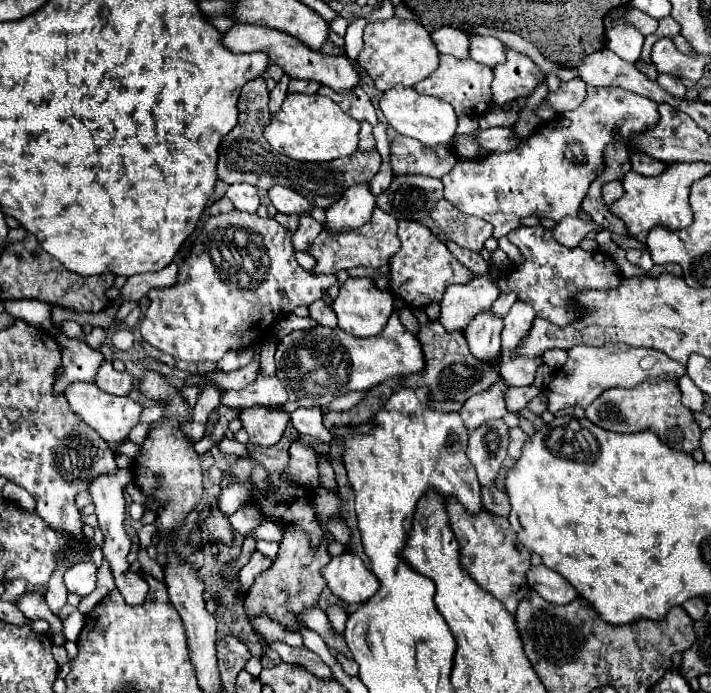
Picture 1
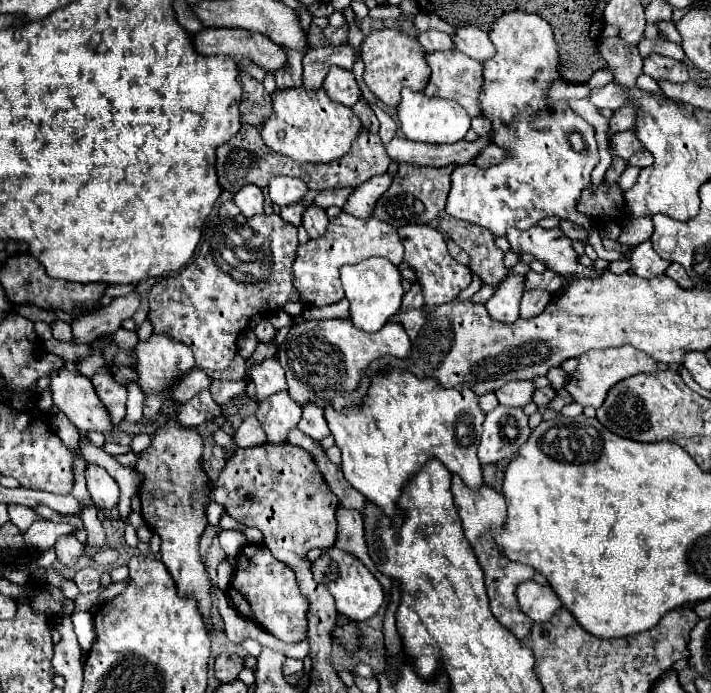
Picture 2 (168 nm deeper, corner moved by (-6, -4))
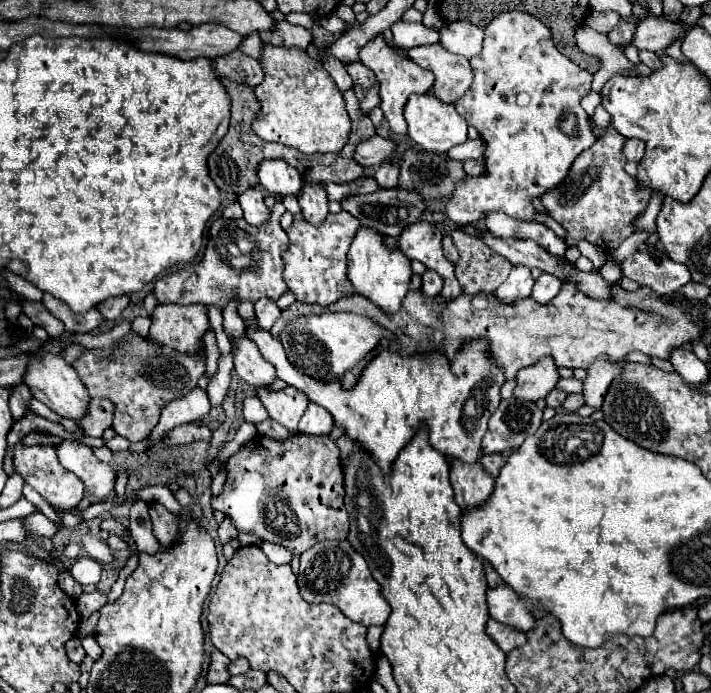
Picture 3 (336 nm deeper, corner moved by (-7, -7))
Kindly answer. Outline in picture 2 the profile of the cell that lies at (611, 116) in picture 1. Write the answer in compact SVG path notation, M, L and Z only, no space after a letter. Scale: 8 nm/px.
M509 11L495 19L489 31L489 39L495 45L495 55L483 61L483 85L479 95L479 107L483 115L491 121L493 143L505 149L505 157L499 165L493 165L489 169L477 169L475 165L459 165L451 173L451 191L447 197L445 211L455 219L481 225L501 237L505 237L509 227L529 229L537 225L539 219L551 215L573 221L587 231L593 229L593 223L589 219L583 219L583 215L575 211L575 203L579 201L583 187L591 183L591 171L599 161L595 131L589 123L585 123L573 112L565 100L547 99L547 89L553 85L553 81L563 81L559 73L561 59L557 53L557 43L551 25L541 15Z

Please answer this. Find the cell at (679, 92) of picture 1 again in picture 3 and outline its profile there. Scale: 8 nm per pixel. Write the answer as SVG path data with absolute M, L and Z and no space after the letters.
M640 50L640 60L642 60L642 64L646 64L650 70L658 70L660 66L664 66L660 54L650 52L650 50Z

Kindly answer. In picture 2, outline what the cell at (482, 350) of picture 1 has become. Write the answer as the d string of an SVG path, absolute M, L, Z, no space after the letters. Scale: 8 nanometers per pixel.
M511 273L495 289L493 297L485 303L489 315L503 323L513 323L519 317L519 303L525 291L527 275Z

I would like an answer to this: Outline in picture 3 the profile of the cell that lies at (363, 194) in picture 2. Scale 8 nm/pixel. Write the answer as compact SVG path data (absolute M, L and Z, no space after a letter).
M384 162L382 166L378 166L378 170L374 172L376 182L380 184L380 188L394 188L398 182L398 174L400 174L400 166L394 162Z

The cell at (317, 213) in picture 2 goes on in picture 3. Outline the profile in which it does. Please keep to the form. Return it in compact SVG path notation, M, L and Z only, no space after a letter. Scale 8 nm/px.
M304 182L304 190L298 196L302 216L306 222L312 222L314 226L320 226L324 218L328 216L328 198L322 184L310 184Z

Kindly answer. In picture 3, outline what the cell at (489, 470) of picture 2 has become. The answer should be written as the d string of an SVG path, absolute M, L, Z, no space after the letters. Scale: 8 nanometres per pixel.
M490 454L490 456L482 456L482 458L480 458L480 464L484 466L484 470L486 470L492 478L496 478L498 472L500 472L500 468L502 468L502 464L504 464L504 458L498 456L498 454Z

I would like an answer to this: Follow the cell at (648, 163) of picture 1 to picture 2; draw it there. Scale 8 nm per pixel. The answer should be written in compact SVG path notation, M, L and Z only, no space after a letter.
M639 151L639 153L635 153L631 159L629 159L629 165L635 165L635 167L647 167L647 165L651 165L653 163L653 155L649 153L649 151Z

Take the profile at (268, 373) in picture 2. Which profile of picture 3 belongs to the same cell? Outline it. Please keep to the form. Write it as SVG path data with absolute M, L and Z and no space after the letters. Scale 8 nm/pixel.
M246 336L234 346L234 370L252 386L270 386L276 380L276 368L270 362L264 362L264 356L256 350L256 344Z

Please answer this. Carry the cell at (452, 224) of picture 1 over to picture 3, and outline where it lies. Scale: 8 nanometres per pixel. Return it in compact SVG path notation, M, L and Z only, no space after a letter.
M454 228L450 236L460 252L456 278L464 294L492 294L508 278L512 264L488 248L480 238L470 236L460 228Z

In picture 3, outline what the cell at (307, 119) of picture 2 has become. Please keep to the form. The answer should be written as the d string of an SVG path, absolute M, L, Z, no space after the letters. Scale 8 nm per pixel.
M264 44L262 68L264 82L254 88L262 104L258 118L252 122L254 132L266 142L278 142L304 154L336 154L336 150L342 150L348 142L350 118L342 92L328 78L324 66L306 52Z

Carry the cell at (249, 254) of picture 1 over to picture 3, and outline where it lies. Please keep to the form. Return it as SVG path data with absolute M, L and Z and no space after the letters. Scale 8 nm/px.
M276 202L268 222L260 226L252 226L242 218L216 218L208 228L208 244L202 260L198 264L186 264L182 266L182 270L156 280L152 294L156 296L158 304L204 304L206 308L218 306L220 310L224 310L230 300L250 300L252 304L260 298L278 300L282 294L288 292L288 286L282 278L282 252L288 248L288 234L280 226L280 218L284 212L284 204Z

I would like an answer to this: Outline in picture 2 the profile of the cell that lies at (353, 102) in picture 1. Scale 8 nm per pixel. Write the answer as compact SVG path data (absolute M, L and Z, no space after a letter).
M341 67L329 69L329 73L323 81L323 87L333 101L339 101L347 107L353 107L361 97L361 89L359 89L353 73L347 69L341 69Z

